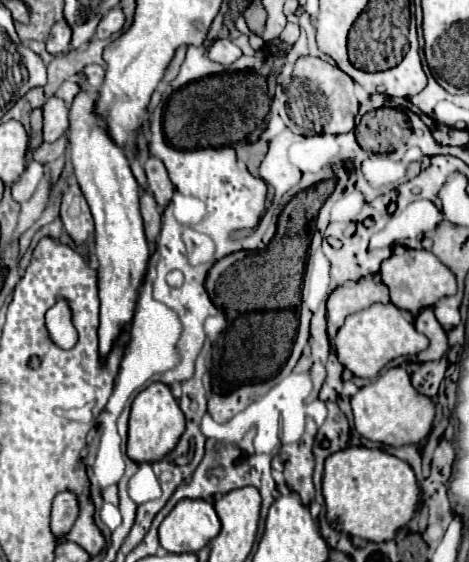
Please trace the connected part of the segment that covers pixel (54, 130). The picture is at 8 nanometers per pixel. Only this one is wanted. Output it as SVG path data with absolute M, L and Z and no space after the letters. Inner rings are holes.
M50 98L44 104L44 140L46 142L54 142L68 132L70 128L68 114L70 114L70 108L60 98Z

